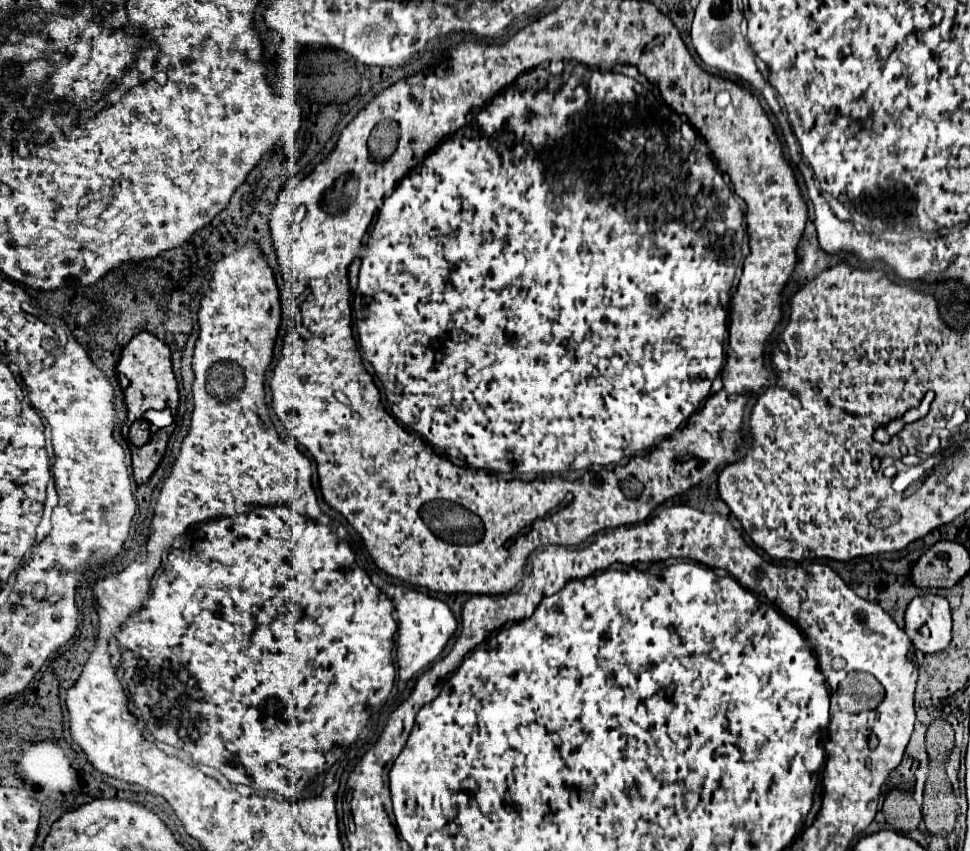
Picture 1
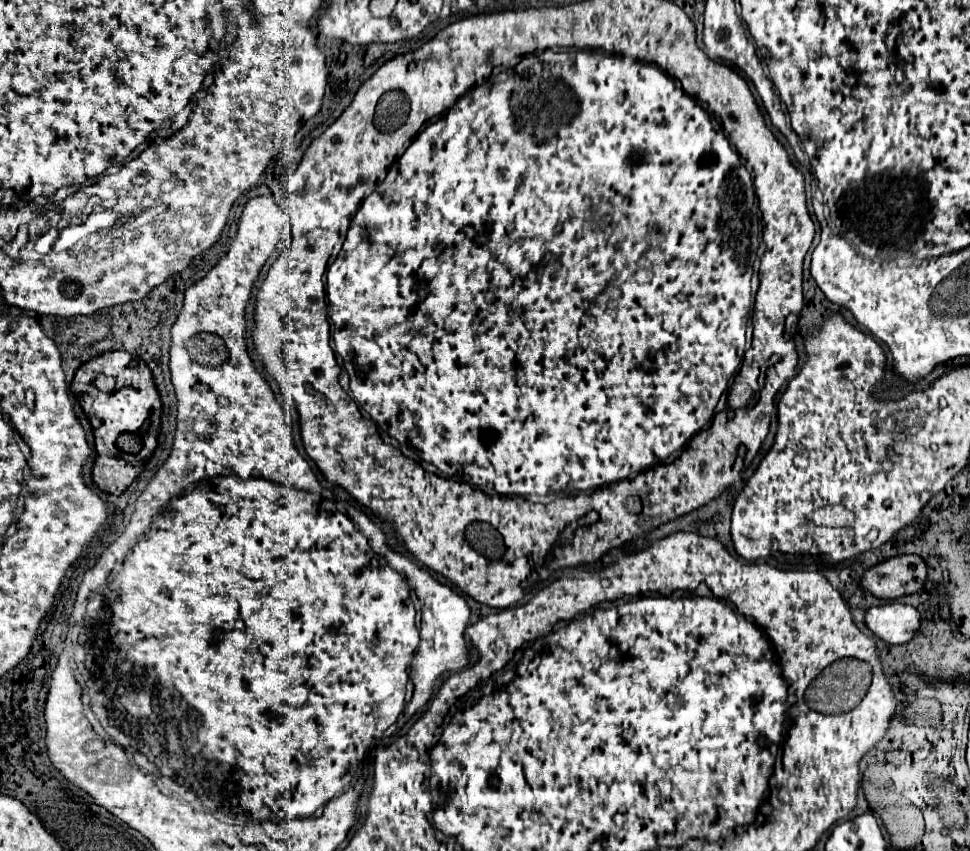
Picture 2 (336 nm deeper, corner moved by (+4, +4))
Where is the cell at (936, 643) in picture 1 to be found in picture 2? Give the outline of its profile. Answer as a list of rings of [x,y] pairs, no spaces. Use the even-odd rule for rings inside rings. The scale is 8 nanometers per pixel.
[[[889,602],[873,606],[865,614],[865,624],[887,644],[905,644],[921,628],[921,616],[917,608],[901,602]]]

